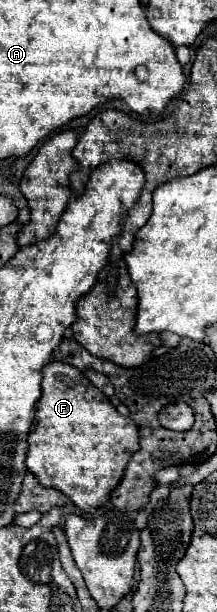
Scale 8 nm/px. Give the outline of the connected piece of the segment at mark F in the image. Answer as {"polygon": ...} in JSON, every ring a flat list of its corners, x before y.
{"polygon":[[66,363,44,367,42,399,28,437,26,467,44,487,60,489,72,503,90,513,100,509,120,485,130,457,140,449,140,433,130,417,122,417,106,395,80,369]]}

